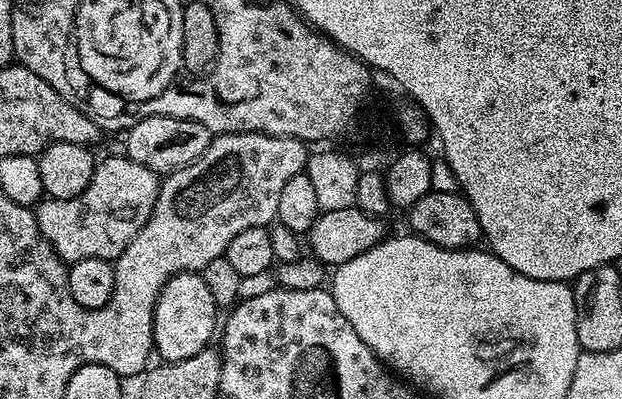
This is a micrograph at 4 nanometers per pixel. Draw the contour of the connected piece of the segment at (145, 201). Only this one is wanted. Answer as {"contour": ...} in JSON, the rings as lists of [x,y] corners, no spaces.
{"contour":[[[118,153],[118,155],[111,156],[110,159],[103,160],[102,163],[100,160],[94,166],[91,185],[87,185],[87,189],[83,189],[83,193],[79,193],[79,197],[42,198],[35,207],[37,224],[42,237],[53,246],[54,253],[66,264],[72,265],[84,259],[116,261],[123,253],[123,249],[127,249],[127,245],[131,245],[135,233],[139,233],[139,229],[151,217],[160,188],[161,179],[158,172],[147,169],[143,165],[131,161],[124,154]]]}

